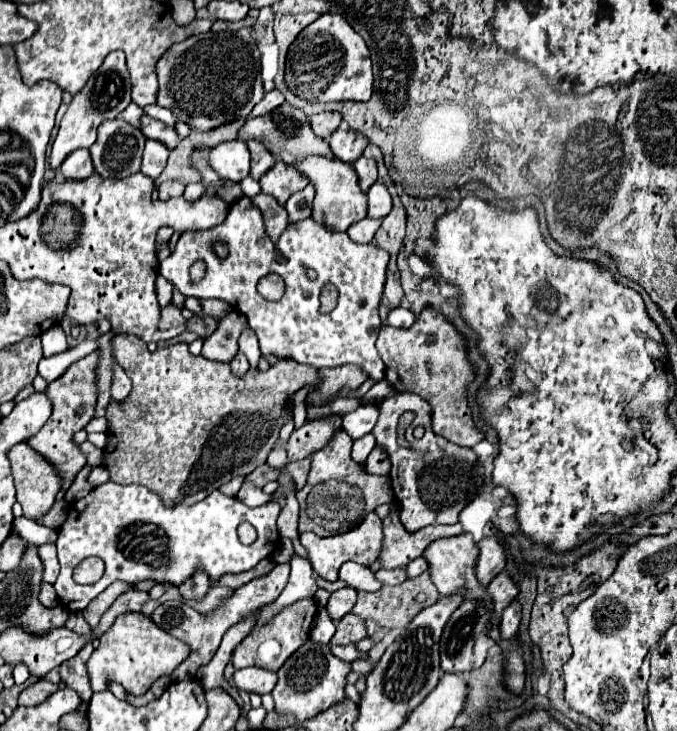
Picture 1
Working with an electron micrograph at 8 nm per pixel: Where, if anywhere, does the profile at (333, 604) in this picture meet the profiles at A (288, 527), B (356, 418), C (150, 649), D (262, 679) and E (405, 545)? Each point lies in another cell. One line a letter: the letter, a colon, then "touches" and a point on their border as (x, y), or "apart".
A: apart
B: apart
C: apart
D: apart
E: apart

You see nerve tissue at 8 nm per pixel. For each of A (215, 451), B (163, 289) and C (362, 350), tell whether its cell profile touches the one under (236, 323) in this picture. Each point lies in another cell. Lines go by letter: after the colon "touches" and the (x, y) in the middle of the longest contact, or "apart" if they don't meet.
A: touches (214, 360)
B: apart
C: touches (244, 314)

